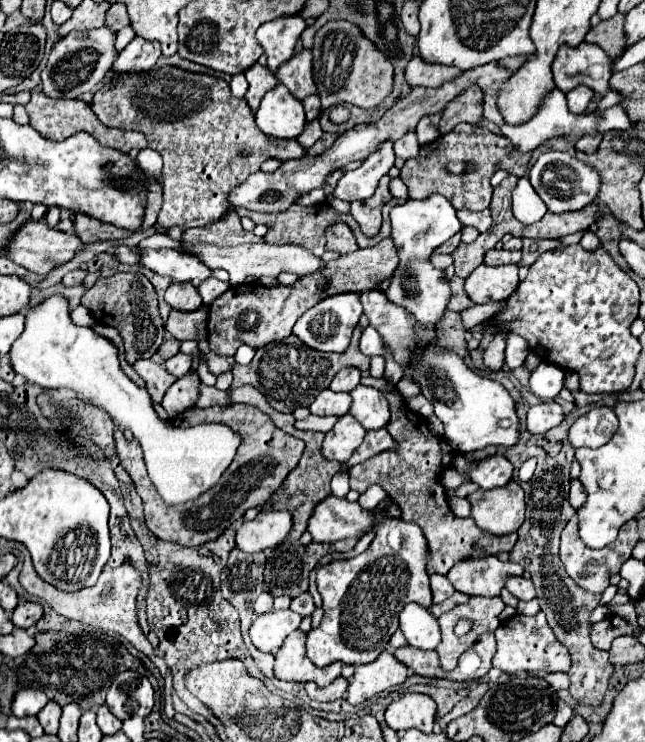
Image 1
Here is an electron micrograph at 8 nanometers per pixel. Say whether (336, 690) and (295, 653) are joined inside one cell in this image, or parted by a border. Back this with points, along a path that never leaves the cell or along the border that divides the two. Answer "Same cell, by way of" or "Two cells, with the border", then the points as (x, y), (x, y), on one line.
Two cells, with the border (305, 685), (306, 682), (315, 682), (320, 688), (325, 688), (328, 684), (334, 682), (338, 676), (341, 676)

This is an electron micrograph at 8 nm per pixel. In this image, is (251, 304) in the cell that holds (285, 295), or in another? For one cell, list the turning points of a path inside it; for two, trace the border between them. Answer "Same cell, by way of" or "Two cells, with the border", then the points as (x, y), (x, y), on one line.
Same cell, by way of (268, 304)

